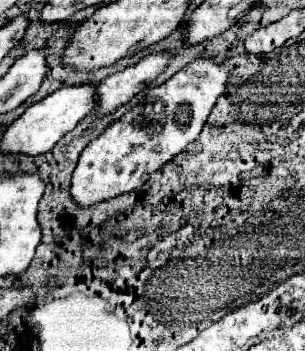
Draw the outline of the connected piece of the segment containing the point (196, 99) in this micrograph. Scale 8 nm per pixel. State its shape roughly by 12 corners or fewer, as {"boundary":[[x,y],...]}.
{"boundary":[[198,58],[84,148],[88,208],[136,192],[200,136],[226,88]]}

